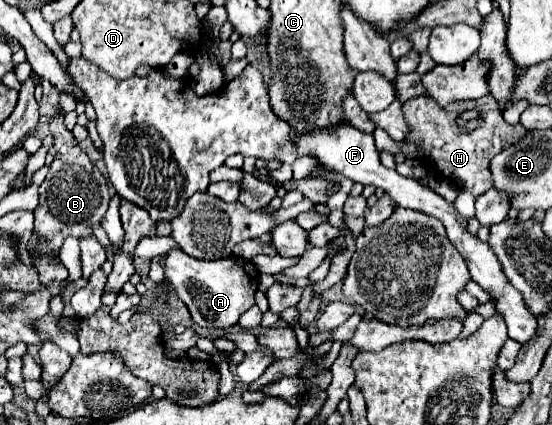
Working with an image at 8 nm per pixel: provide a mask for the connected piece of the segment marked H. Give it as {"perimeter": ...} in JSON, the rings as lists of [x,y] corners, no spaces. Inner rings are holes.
{"perimeter":[[[491,94],[479,100],[451,102],[445,108],[441,108],[431,96],[419,96],[403,104],[403,114],[409,126],[405,140],[413,142],[419,148],[421,158],[433,164],[441,176],[453,180],[461,190],[473,196],[491,188],[489,160],[525,136],[521,124],[511,126],[503,120],[503,112]]]}

